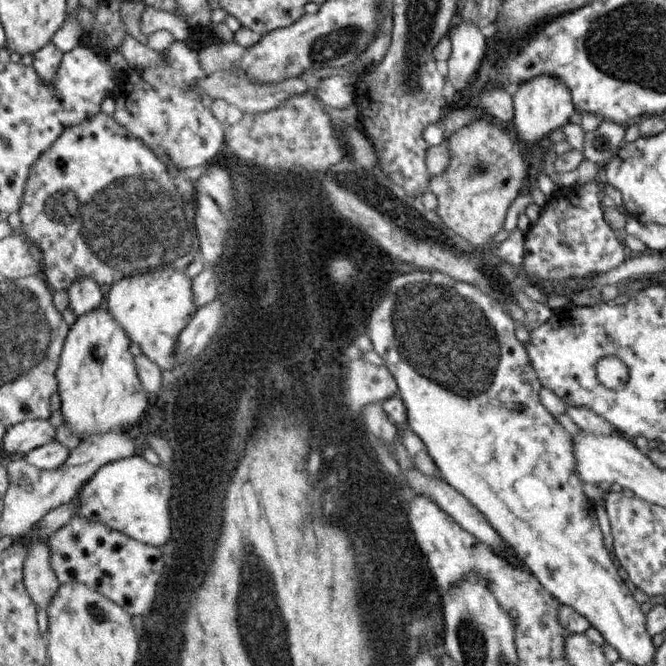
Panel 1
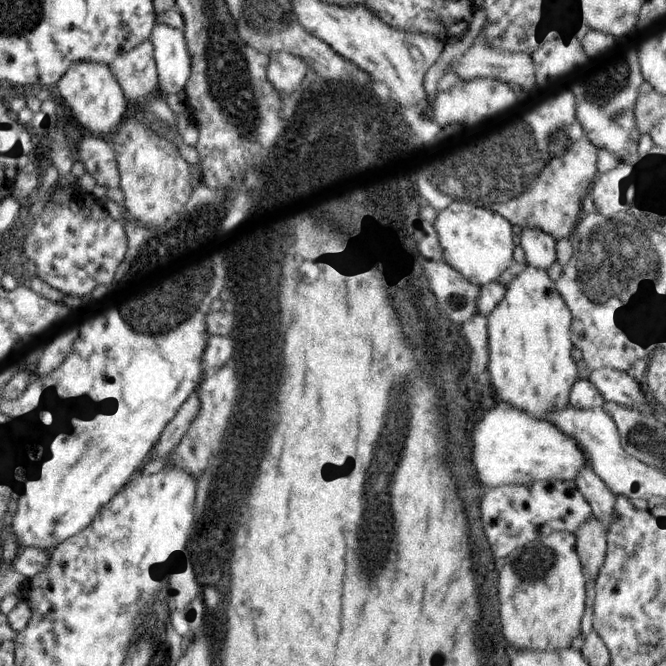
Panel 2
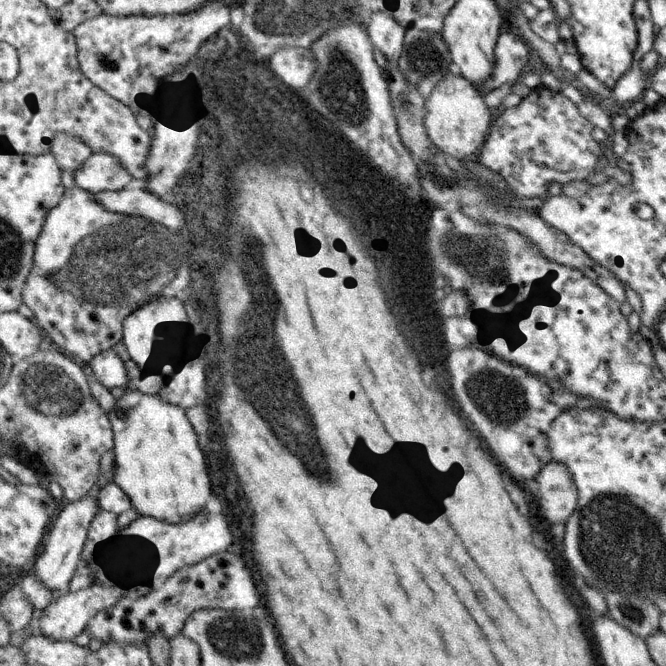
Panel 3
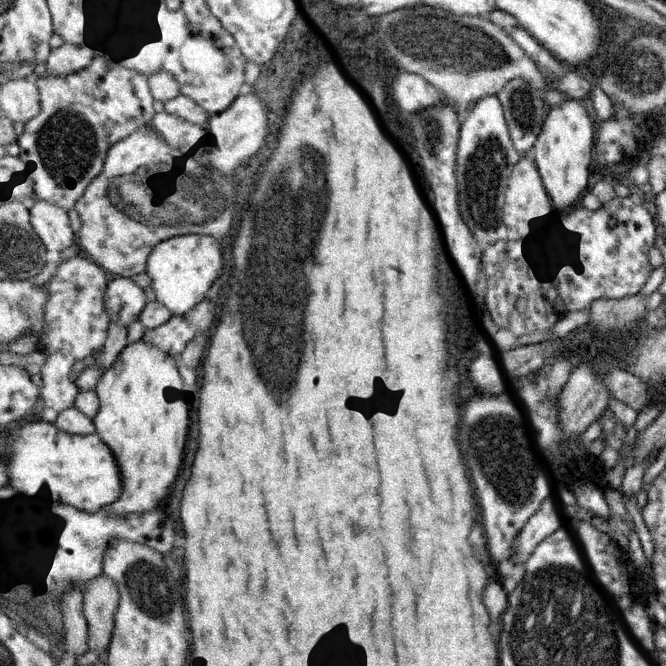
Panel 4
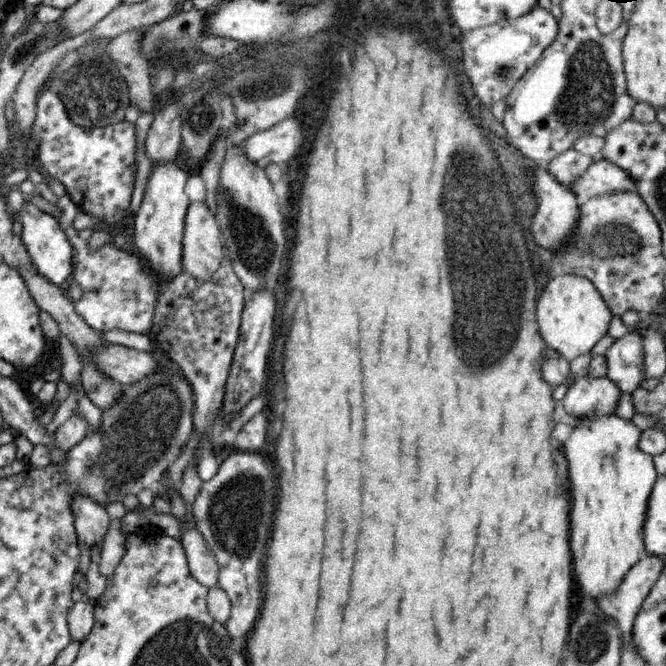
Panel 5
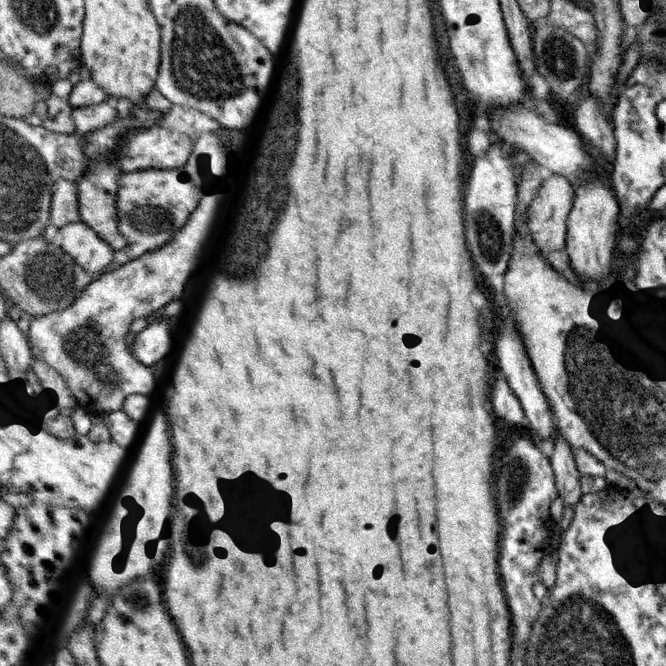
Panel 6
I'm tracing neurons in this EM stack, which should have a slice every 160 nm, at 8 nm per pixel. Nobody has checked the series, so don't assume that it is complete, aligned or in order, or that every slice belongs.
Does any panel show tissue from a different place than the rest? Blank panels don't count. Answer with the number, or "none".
none

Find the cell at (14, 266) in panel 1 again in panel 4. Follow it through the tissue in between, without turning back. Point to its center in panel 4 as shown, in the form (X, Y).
(52, 223)

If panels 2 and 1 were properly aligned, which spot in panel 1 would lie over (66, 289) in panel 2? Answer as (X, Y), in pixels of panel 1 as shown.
(575, 310)

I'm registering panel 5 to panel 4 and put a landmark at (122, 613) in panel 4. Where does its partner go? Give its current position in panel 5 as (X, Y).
(621, 655)

